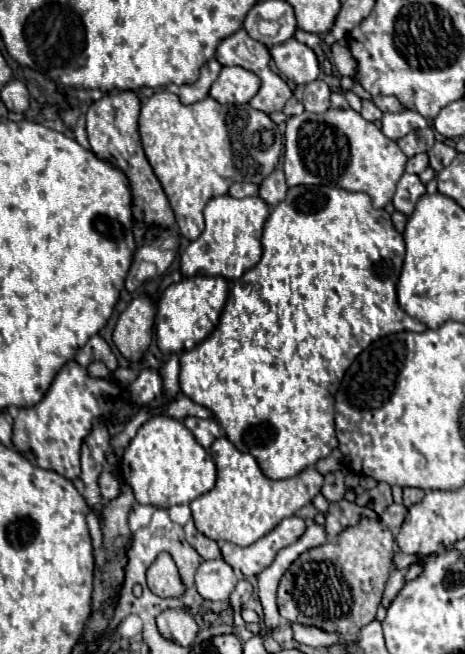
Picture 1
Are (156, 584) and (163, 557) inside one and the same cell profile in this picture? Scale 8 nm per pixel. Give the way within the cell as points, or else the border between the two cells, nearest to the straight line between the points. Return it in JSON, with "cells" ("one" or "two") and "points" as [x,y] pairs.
{"cells":"one","points":[[164,572]]}

